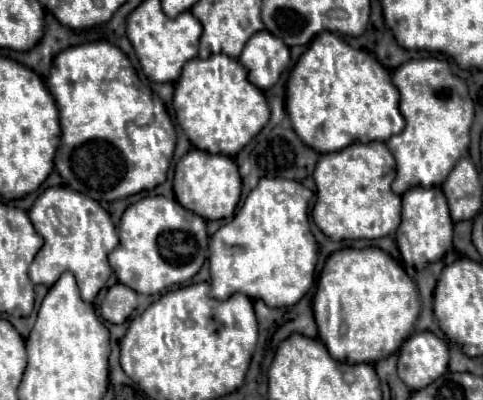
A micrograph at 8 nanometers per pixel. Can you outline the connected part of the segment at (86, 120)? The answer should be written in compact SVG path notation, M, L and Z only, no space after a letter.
M91 41L63 49L47 77L61 123L55 169L65 185L95 201L117 201L165 181L175 149L175 127L163 101L139 79L127 55L107 43Z

